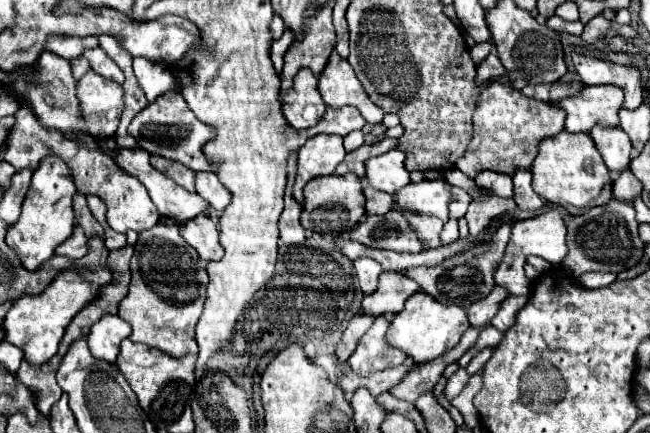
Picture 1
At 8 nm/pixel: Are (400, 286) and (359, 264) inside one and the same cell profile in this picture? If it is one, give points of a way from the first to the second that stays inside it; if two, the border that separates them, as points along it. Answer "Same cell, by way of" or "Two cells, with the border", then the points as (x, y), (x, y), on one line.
Two cells, with the border (365, 295), (374, 293), (377, 290), (379, 277), (382, 275), (382, 272), (384, 272)

